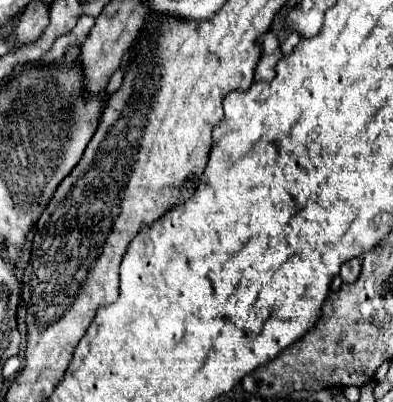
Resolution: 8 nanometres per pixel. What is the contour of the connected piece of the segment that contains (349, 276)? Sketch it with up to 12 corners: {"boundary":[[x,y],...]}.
{"boundary":[[354,257],[340,269],[344,283],[354,283],[362,269],[362,259]]}

